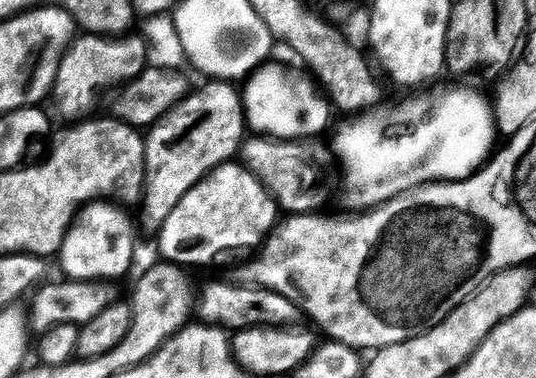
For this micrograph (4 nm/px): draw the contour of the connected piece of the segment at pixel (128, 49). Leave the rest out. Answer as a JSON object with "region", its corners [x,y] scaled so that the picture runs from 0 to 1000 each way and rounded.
{"region":[[[162,87],[140,98],[116,151],[108,209],[101,214],[97,272],[123,317],[153,317],[174,304],[183,280],[183,238],[226,233],[274,183],[272,108],[265,95],[200,98]]]}

